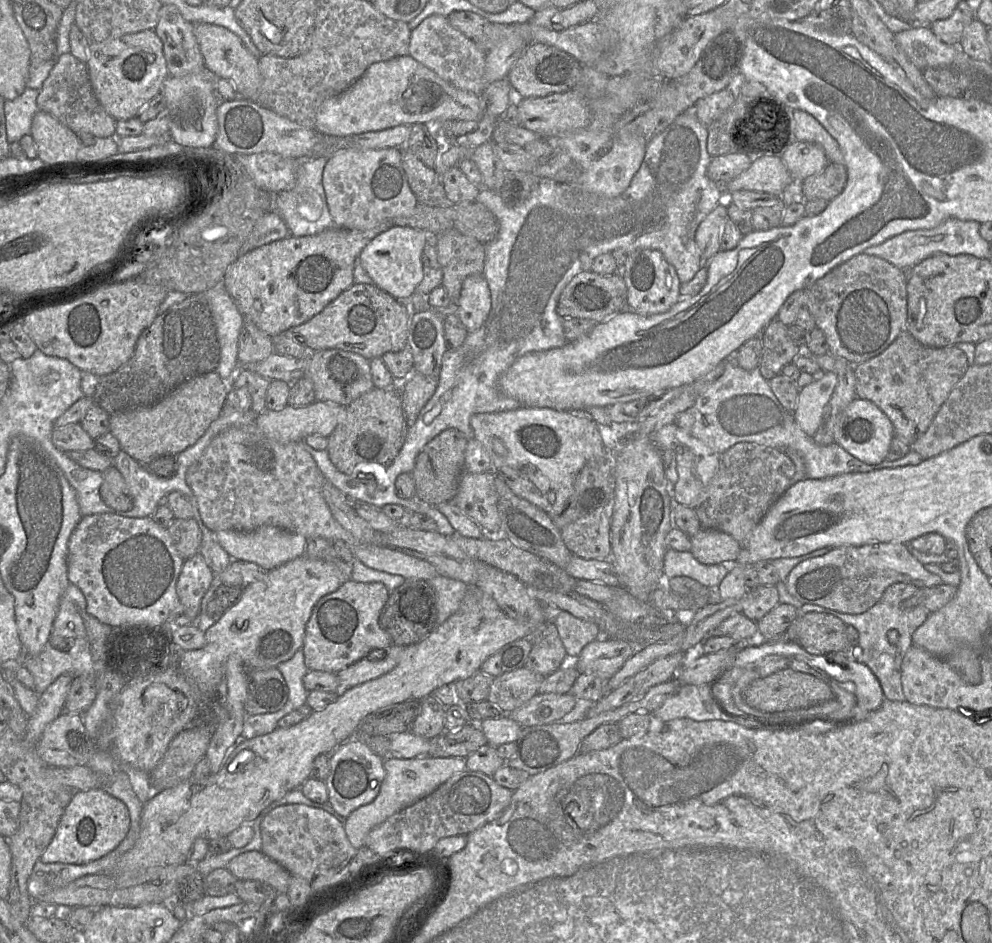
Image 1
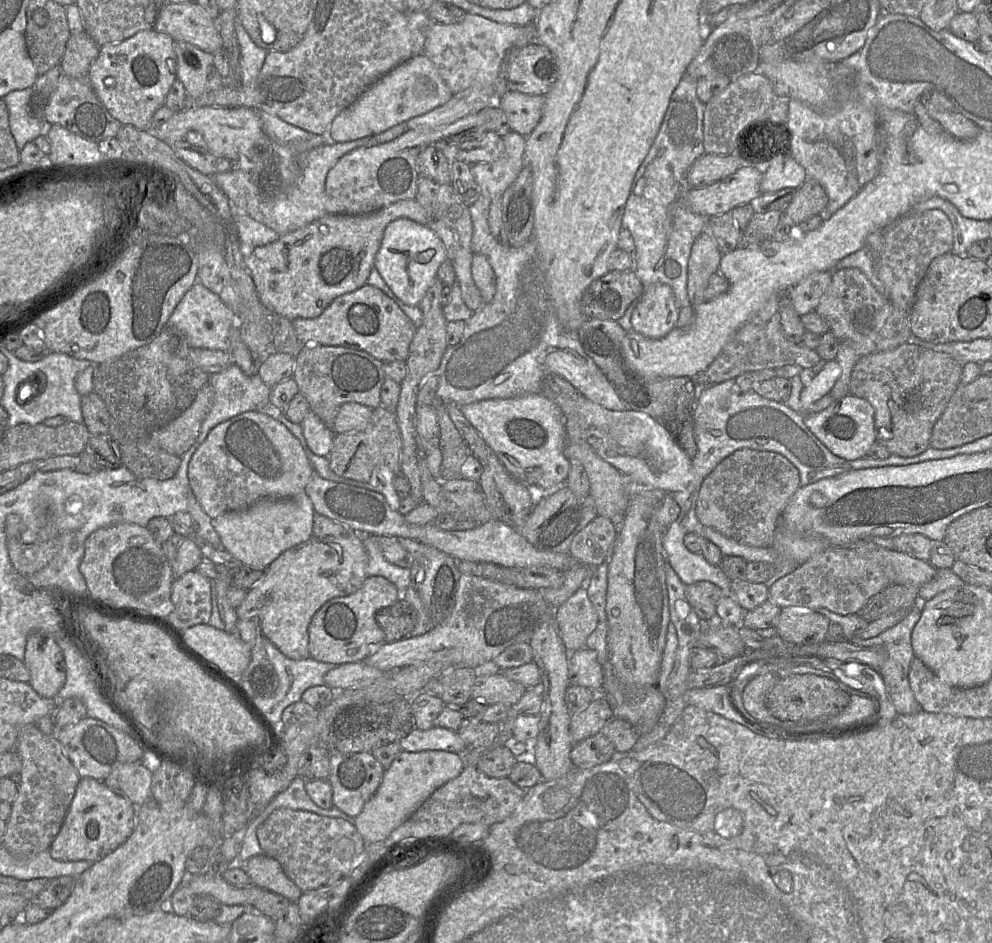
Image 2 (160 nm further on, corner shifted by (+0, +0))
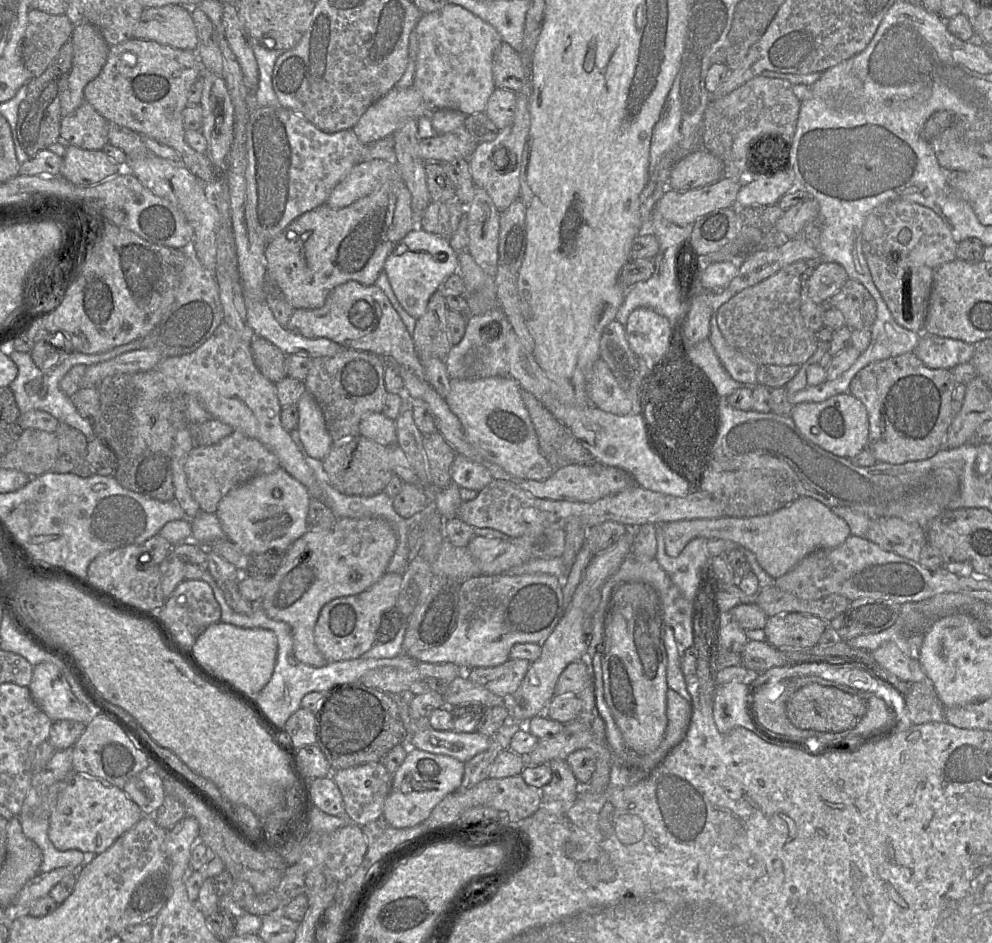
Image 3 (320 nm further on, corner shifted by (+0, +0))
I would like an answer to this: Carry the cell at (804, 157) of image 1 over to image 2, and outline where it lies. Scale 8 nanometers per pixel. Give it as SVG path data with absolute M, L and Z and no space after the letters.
M790 153L776 156L762 167L761 193L772 193L781 189L798 189L806 180L806 171Z

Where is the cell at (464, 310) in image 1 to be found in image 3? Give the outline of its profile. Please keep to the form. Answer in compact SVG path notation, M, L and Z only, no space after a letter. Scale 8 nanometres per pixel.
M476 187L475 195L468 207L468 248L475 262L482 270L495 277L498 270L500 211L488 193Z

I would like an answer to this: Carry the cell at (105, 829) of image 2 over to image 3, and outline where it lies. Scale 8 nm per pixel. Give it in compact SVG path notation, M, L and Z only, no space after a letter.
M71 773L47 791L49 838L60 851L70 849L98 855L107 850L120 836L142 817L140 807L115 785L89 774Z

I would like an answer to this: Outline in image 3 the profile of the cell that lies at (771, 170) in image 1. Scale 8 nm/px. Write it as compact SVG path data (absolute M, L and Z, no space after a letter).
M722 177L697 189L678 191L667 188L655 209L669 222L692 226L700 217L721 208L732 208L743 182Z

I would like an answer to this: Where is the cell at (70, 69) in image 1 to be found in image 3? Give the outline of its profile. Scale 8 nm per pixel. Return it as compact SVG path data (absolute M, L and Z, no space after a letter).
M84 101L72 114L62 117L60 140L87 150L101 150L108 142L108 121Z

